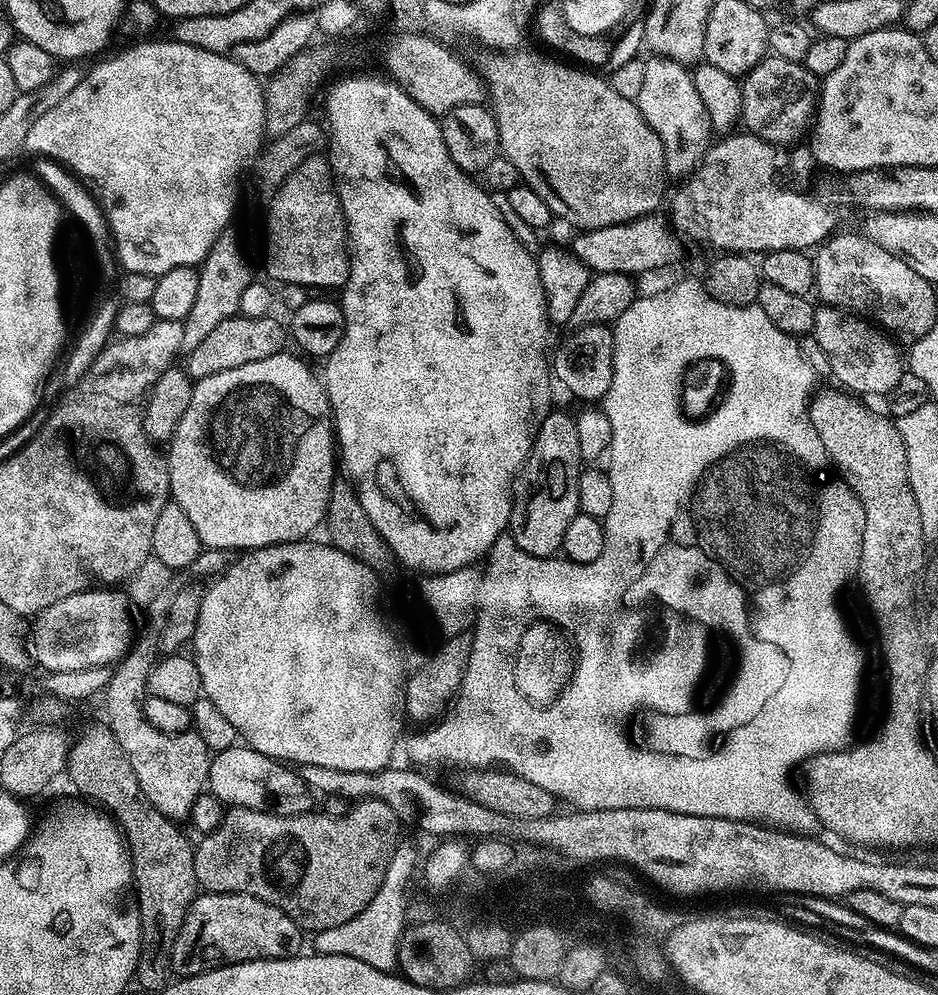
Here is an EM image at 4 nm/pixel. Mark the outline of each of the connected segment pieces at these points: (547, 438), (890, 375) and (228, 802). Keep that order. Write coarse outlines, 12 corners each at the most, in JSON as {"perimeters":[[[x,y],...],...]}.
{"perimeters":[[[549,411],[512,493],[510,534],[555,557],[580,512],[576,416]],[[817,307],[811,335],[833,377],[887,397],[902,352],[867,319]],[[247,746],[211,757],[207,787],[226,806],[313,811],[299,771]]]}

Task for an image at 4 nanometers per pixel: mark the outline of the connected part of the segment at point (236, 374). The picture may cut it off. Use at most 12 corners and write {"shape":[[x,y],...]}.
{"shape":[[287,351],[192,385],[168,490],[205,549],[325,523],[324,381]]}

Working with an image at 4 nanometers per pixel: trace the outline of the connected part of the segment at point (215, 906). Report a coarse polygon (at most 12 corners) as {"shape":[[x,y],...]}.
{"shape":[[244,892],[200,894],[172,941],[187,978],[287,960],[302,929]]}

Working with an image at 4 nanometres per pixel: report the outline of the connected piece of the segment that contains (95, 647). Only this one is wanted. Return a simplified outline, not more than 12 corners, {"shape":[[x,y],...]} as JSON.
{"shape":[[97,586],[35,617],[44,672],[112,666],[134,640],[130,601]]}

